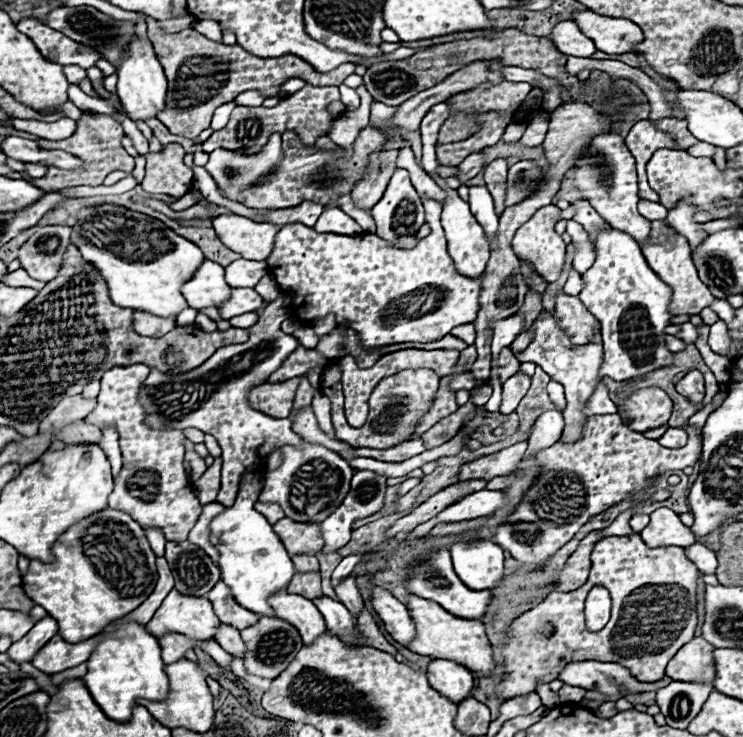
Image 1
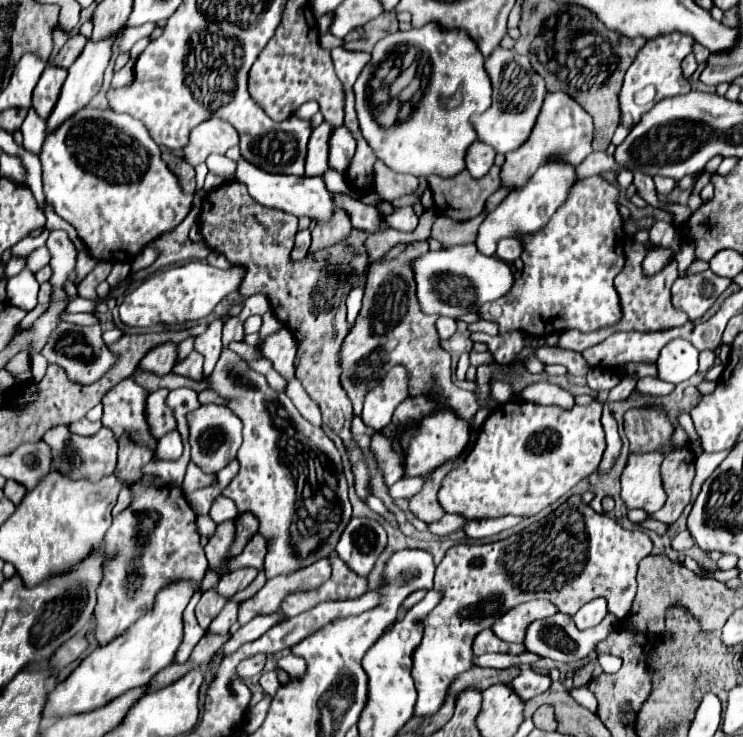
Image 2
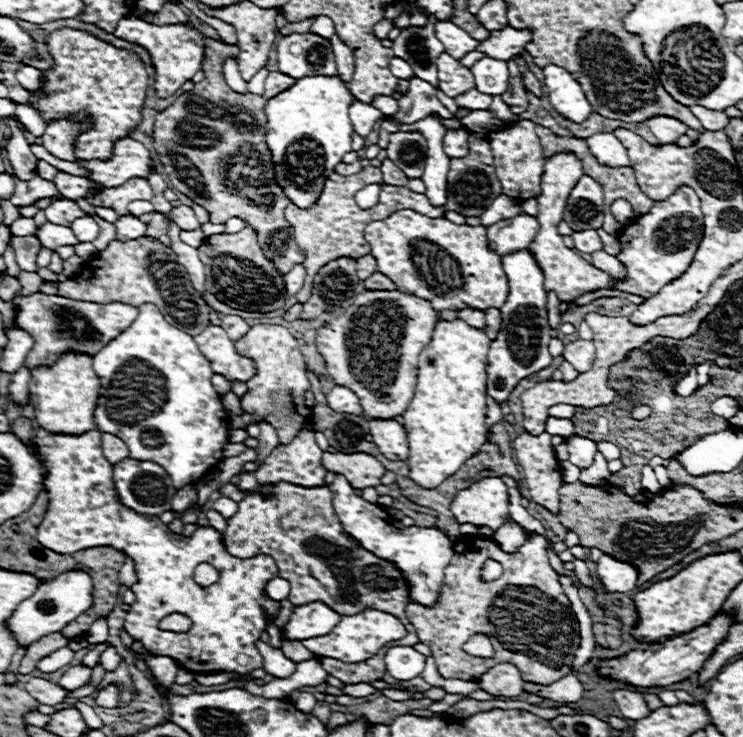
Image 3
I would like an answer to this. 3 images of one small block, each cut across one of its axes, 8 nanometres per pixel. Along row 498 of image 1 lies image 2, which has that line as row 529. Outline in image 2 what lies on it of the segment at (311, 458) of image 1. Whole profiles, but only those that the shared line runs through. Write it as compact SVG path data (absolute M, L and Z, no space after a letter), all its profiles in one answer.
M224 348L208 382L214 392L230 400L228 408L244 424L244 442L236 454L240 472L224 496L232 498L240 512L252 512L260 520L260 532L270 538L264 562L266 578L326 558L352 516L344 466L334 442L322 428L304 422L286 392L272 390L262 374L250 370L228 348Z

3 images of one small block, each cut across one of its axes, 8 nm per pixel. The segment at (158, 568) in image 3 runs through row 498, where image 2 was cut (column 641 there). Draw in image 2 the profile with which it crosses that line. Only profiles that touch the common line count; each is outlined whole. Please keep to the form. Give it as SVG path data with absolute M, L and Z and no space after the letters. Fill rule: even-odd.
M682 32L660 34L660 36L656 36L656 38L652 38L652 40L648 40L644 44L644 48L638 52L638 56L632 62L632 66L628 68L628 72L624 76L622 90L618 94L618 102L620 102L620 126L616 128L614 138L612 138L614 146L622 144L622 140L626 138L626 134L640 122L642 114L648 112L656 102L660 102L662 98L668 98L668 96L678 96L678 94L688 94L690 92L690 82L684 78L680 64L692 52L692 44L694 44L694 38L686 36ZM648 84L652 84L656 88L656 98L650 104L646 104L646 106L638 106L634 102L634 92L642 90Z

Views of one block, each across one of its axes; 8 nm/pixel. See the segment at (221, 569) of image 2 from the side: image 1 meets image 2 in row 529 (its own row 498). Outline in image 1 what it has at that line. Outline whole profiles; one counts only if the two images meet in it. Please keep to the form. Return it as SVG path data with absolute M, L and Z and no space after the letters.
M264 476L262 482L258 478L244 478L240 482L240 490L234 506L226 508L220 516L212 520L210 540L220 550L218 566L222 572L222 580L230 586L236 602L260 616L276 616L272 606L268 604L268 598L270 594L286 590L290 578L296 574L296 568L284 544L274 534L272 524L260 512L254 510L262 486L264 486Z

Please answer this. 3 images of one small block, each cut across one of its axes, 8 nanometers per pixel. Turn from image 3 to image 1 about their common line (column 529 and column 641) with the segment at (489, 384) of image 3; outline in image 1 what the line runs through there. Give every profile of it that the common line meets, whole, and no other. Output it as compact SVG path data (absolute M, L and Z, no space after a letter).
M620 230L600 232L596 250L598 258L592 268L582 274L584 288L578 298L602 324L604 362L600 374L624 382L672 366L674 356L664 344L664 328L670 326L672 320L668 312L672 300L670 286L650 270L640 246Z

